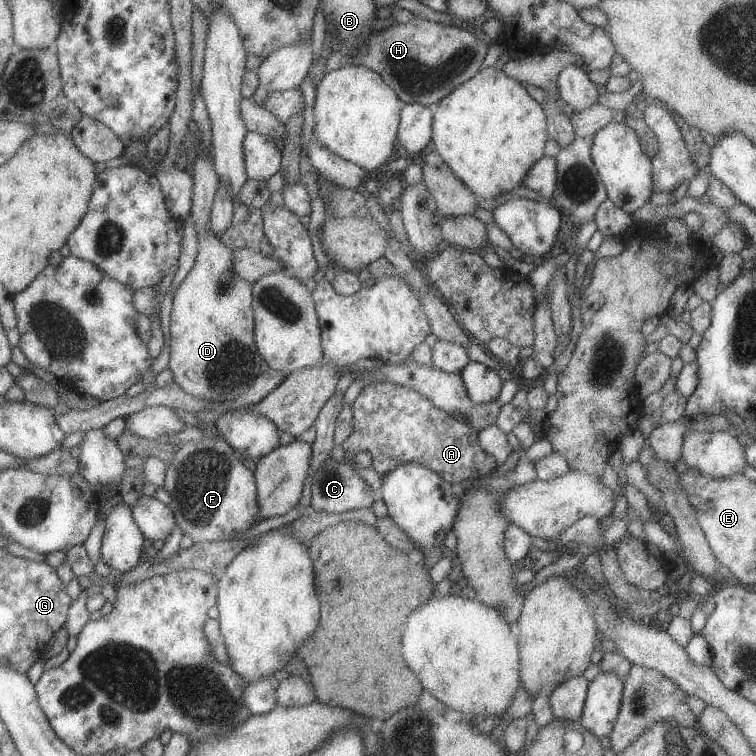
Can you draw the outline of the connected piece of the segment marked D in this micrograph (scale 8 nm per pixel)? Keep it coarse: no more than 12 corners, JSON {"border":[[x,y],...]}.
{"border":[[199,126],[195,263],[173,294],[168,368],[236,400],[260,376],[252,283],[211,232],[219,189]]}

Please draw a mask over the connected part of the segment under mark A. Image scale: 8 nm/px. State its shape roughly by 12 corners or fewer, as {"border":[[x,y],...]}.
{"border":[[370,383],[341,447],[455,485],[500,464],[416,389]]}

